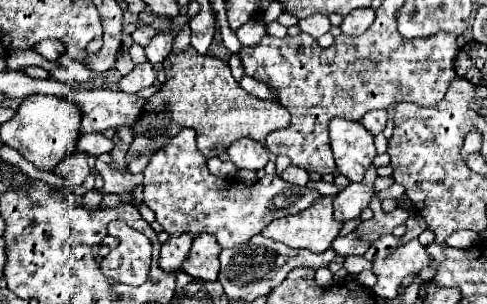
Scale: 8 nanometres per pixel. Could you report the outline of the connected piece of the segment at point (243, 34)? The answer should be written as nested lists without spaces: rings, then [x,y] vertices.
[[[254,17],[254,21],[248,21],[246,25],[242,25],[236,31],[236,37],[242,45],[258,45],[264,35],[266,35],[266,23],[256,17]]]

